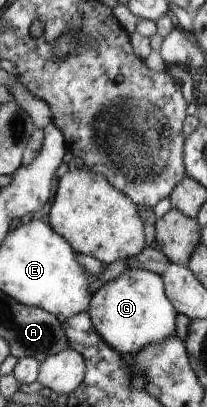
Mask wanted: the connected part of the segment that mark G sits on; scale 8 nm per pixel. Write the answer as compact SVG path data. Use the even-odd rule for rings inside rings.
M127 268L92 293L87 312L101 339L123 356L176 335L178 312L168 298L165 281L156 272Z

